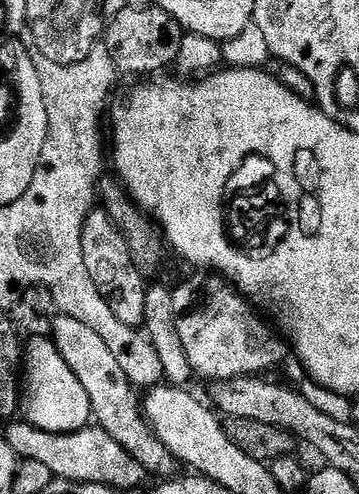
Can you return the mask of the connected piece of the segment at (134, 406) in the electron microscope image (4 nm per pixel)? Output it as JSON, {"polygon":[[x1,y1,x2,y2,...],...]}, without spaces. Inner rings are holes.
{"polygon":[[61,314,52,321,53,332,51,339,65,359,75,370,79,382,83,382,83,390,87,390,89,401,93,404,92,419,96,427,111,434,115,442,119,442,135,458,146,473,153,472,157,478,169,478,174,475,173,464,175,458,165,449,165,444,149,426,143,411,143,400,139,395,138,389,127,378,123,366,115,359,115,354,111,354,111,346,87,326,87,322,79,322,79,318]]}

